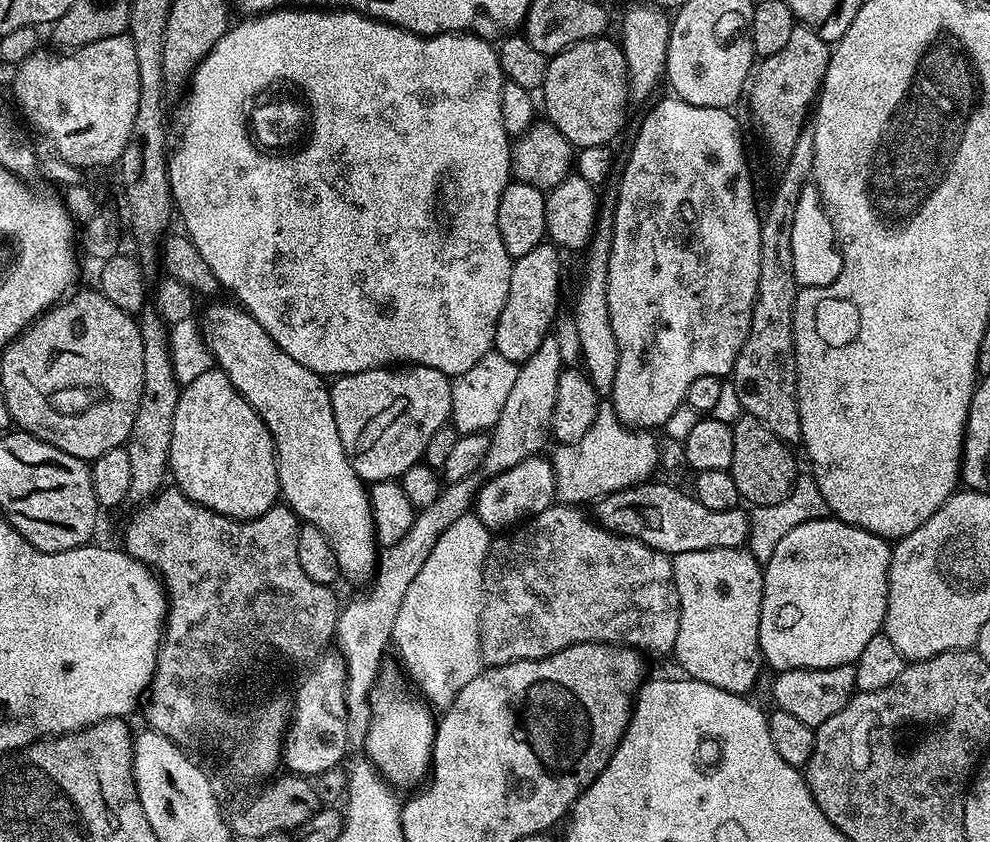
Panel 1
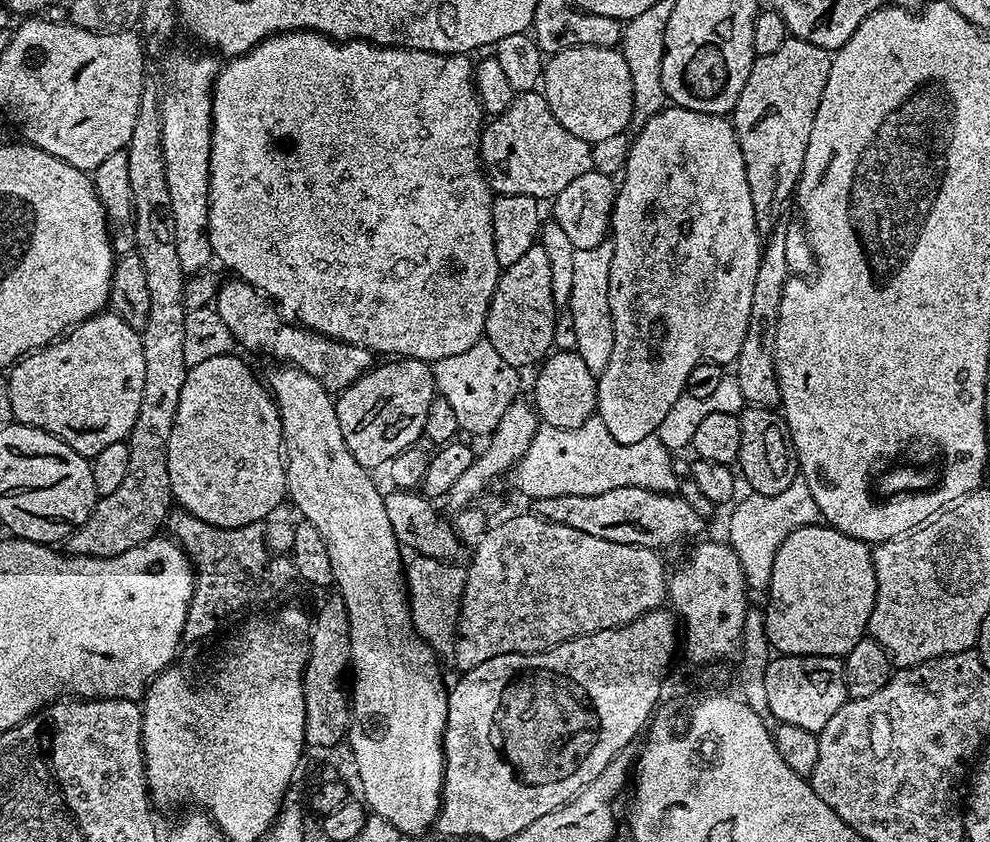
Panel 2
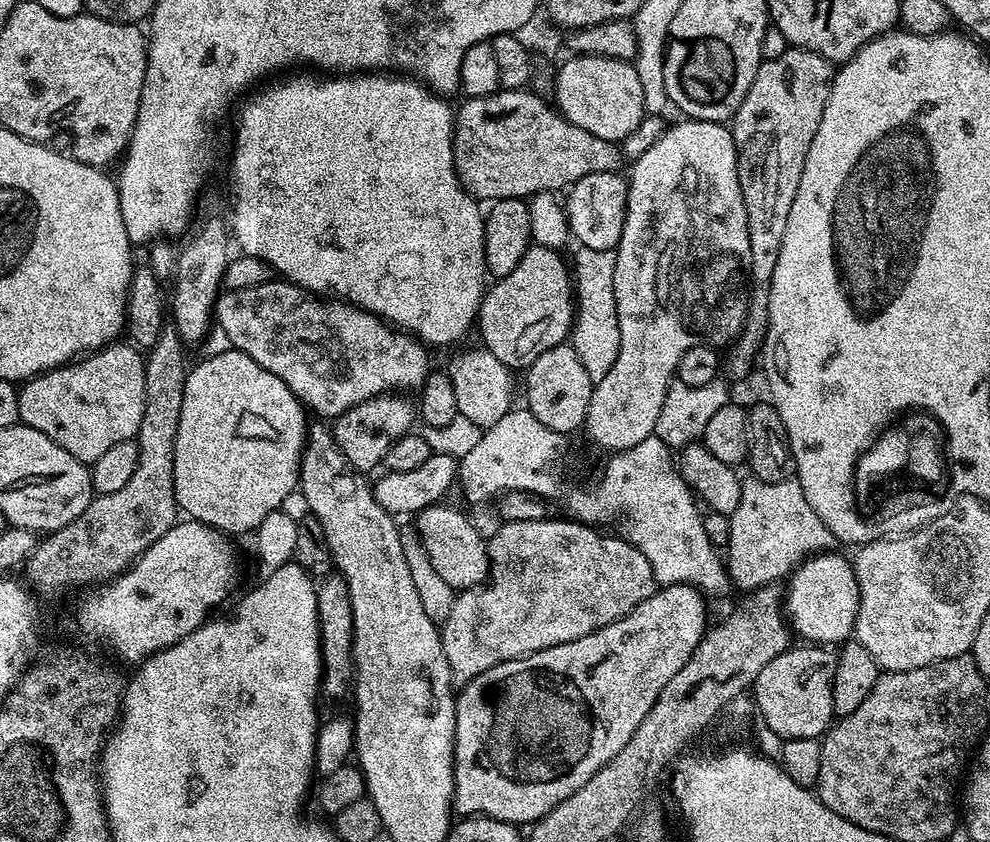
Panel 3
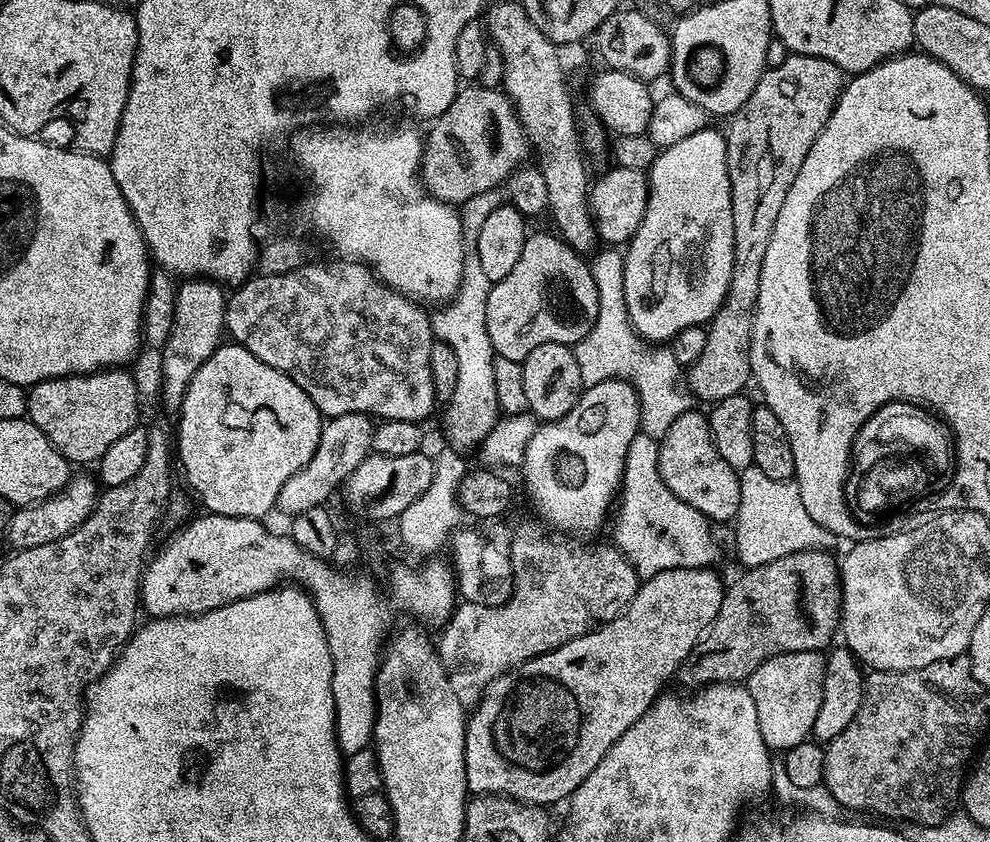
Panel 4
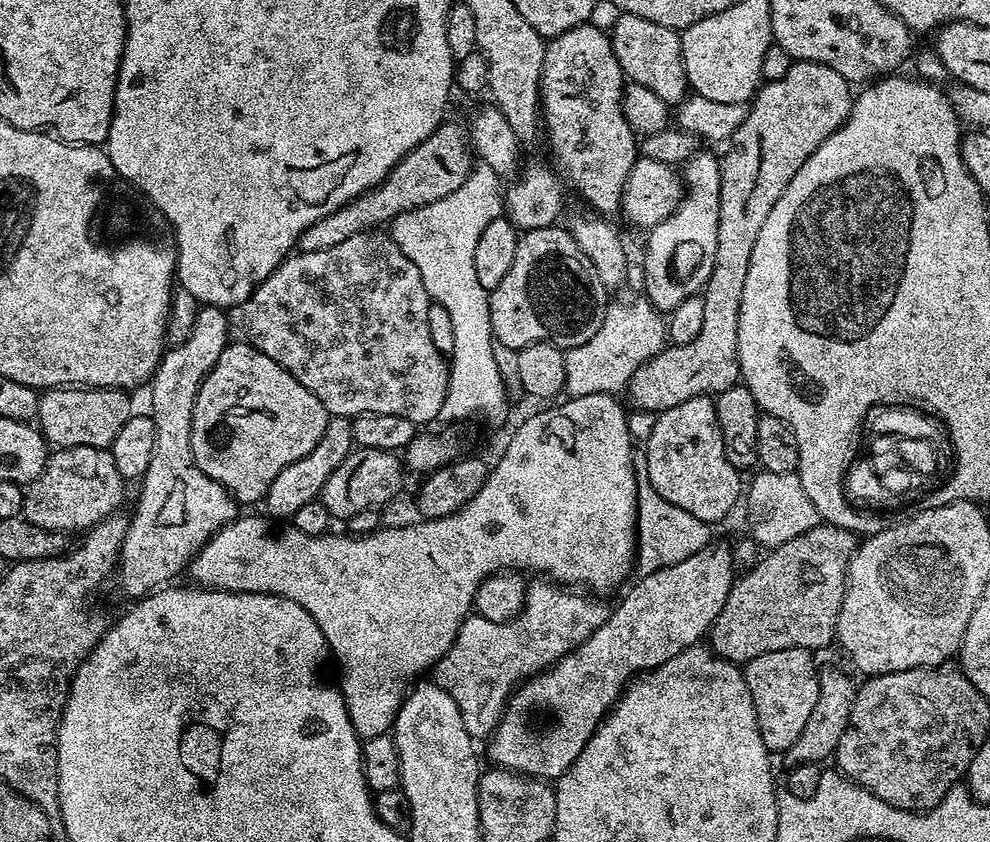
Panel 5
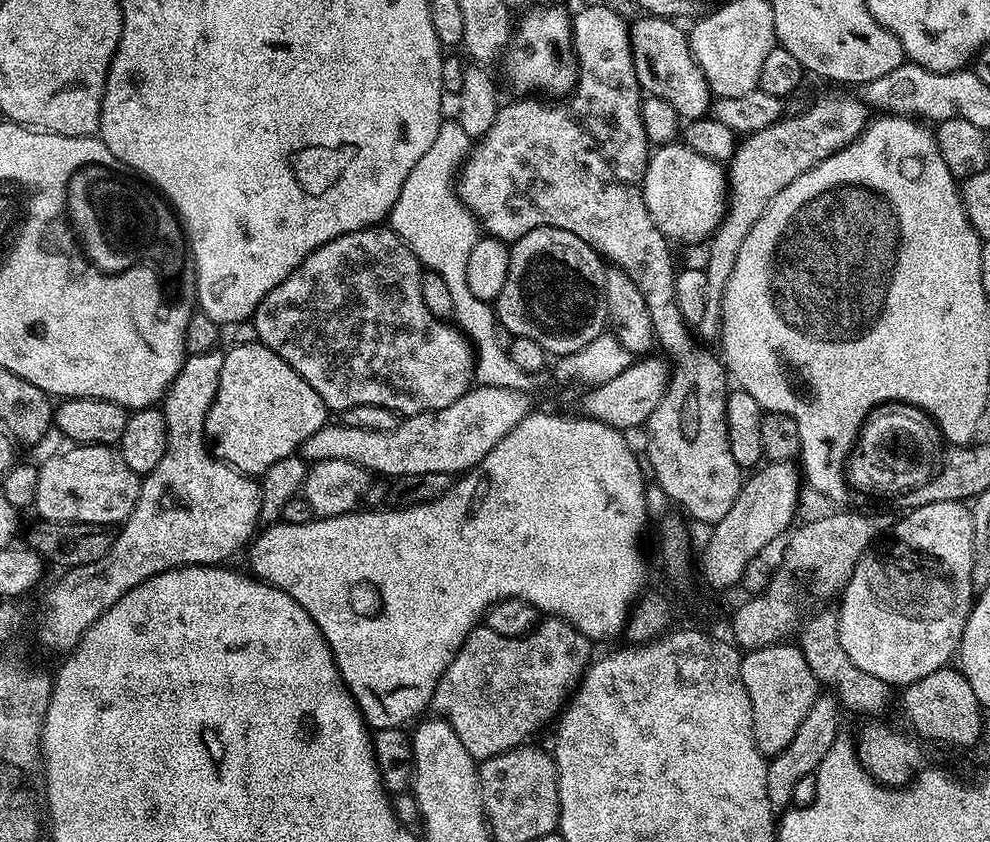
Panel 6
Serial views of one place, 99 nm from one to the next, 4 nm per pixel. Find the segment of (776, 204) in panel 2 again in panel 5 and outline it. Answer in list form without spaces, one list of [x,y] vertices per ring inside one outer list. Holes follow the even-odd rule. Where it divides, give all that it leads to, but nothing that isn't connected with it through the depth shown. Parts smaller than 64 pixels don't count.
[[[798,60],[792,63],[790,70],[786,70],[786,74],[782,74],[782,78],[770,80],[761,83],[757,93],[750,101],[750,107],[746,116],[746,122],[742,122],[742,126],[738,126],[738,130],[727,141],[726,148],[728,153],[722,156],[720,166],[720,209],[718,210],[718,254],[714,260],[714,270],[710,274],[708,284],[704,287],[704,313],[705,320],[702,321],[702,330],[698,333],[698,338],[694,338],[694,342],[686,344],[672,344],[666,346],[662,351],[650,358],[645,364],[633,374],[632,380],[626,387],[626,395],[632,399],[632,408],[642,411],[659,414],[670,410],[674,406],[682,406],[682,402],[686,402],[690,398],[698,398],[699,396],[716,397],[722,390],[730,390],[730,386],[734,386],[740,380],[740,359],[738,358],[738,312],[742,306],[742,290],[746,287],[746,270],[750,270],[750,254],[754,251],[754,241],[758,239],[758,233],[762,230],[762,225],[766,223],[766,218],[770,215],[770,209],[774,206],[774,202],[778,202],[778,198],[782,198],[782,190],[786,190],[786,186],[790,186],[790,178],[794,178],[794,174],[798,174],[798,170],[802,170],[802,162],[806,162],[806,158],[810,158],[810,154],[814,154],[814,150],[818,150],[818,146],[822,146],[822,142],[826,142],[826,138],[830,138],[830,134],[837,132],[841,126],[848,120],[848,116],[852,113],[852,101],[854,99],[853,85],[846,78],[842,78],[842,74],[838,74],[838,70],[830,70],[830,66],[822,66],[818,62],[810,62],[809,60]]]

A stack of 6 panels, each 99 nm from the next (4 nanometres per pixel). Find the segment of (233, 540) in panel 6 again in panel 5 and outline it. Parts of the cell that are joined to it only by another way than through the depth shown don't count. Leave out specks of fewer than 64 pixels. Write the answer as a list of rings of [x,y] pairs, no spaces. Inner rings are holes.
[[[200,306],[196,309],[194,330],[190,330],[190,338],[186,342],[169,347],[160,358],[160,364],[152,375],[152,409],[150,415],[154,422],[154,455],[150,457],[150,466],[139,485],[140,497],[136,500],[136,509],[130,512],[126,538],[122,542],[120,562],[114,573],[120,579],[120,588],[131,598],[143,598],[167,585],[179,572],[183,573],[192,560],[206,546],[206,542],[218,530],[237,519],[237,501],[233,500],[227,490],[218,482],[214,482],[198,466],[192,457],[192,411],[198,398],[198,390],[210,374],[214,362],[229,344],[229,313],[222,308]]]

